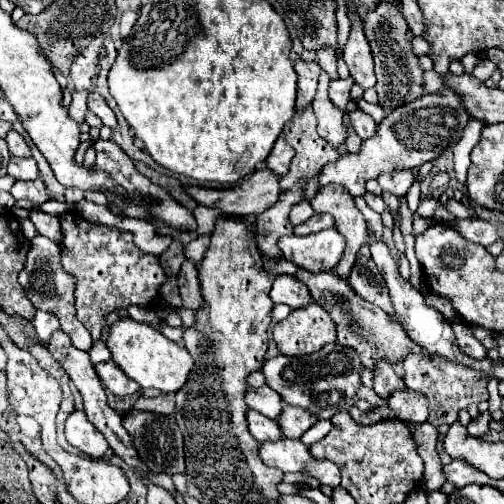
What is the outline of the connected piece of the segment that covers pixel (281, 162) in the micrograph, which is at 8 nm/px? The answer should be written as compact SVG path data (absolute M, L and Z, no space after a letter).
M280 136L266 160L266 166L268 168L274 168L276 174L284 176L288 172L288 166L290 166L290 160L294 158L294 150L288 146L288 142Z

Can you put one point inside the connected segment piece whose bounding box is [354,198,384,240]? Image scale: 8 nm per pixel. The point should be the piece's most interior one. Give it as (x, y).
(373, 220)

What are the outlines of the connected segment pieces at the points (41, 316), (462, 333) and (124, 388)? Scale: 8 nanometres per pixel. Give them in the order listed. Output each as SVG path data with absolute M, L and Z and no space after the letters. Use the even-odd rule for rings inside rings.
M40 310L36 312L32 324L34 324L36 334L38 334L42 344L48 344L50 336L60 328L60 322L58 322L58 318L54 314L46 314L46 312L40 312Z
M456 322L456 324L452 324L452 328L454 328L456 340L458 340L462 352L468 352L468 356L472 356L472 358L484 358L486 356L486 348L474 338L472 328L468 324Z
M112 360L96 364L96 372L98 372L102 384L116 396L130 396L140 390L140 386L132 378L124 376L124 372Z

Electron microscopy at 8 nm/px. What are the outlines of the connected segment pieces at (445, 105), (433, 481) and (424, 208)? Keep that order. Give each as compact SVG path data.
M442 88L434 94L424 94L412 100L410 104L392 110L378 124L376 134L362 142L360 152L348 152L340 156L336 162L326 164L320 174L320 186L340 184L348 188L352 196L364 196L366 180L378 178L380 172L388 172L388 168L414 168L438 158L448 146L460 140L468 120L470 116L468 112L464 112L464 108L460 108L460 96L456 96L454 92Z
M428 422L408 424L408 426L412 428L412 436L418 444L418 454L424 460L424 488L440 490L444 482L438 482L438 452L436 452L438 430Z
M426 198L426 200L420 202L420 206L418 206L416 212L418 212L420 216L424 216L424 218L430 218L438 206L440 206L438 200L434 200L434 198Z

